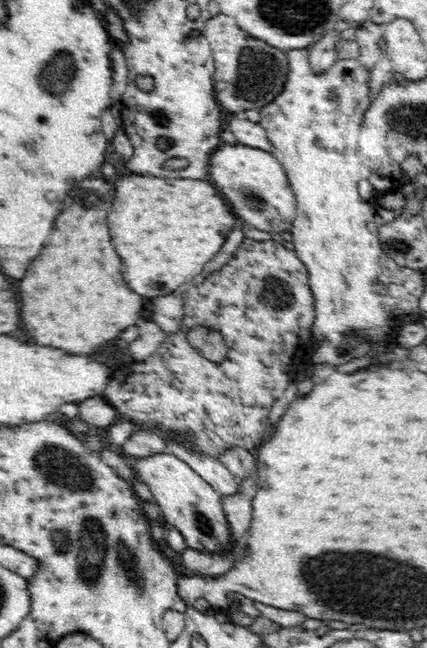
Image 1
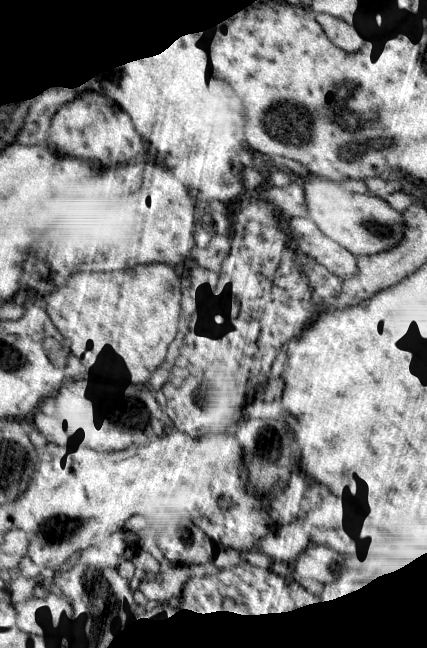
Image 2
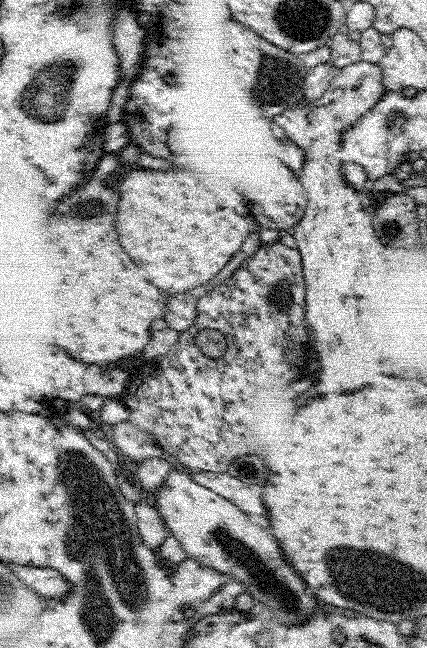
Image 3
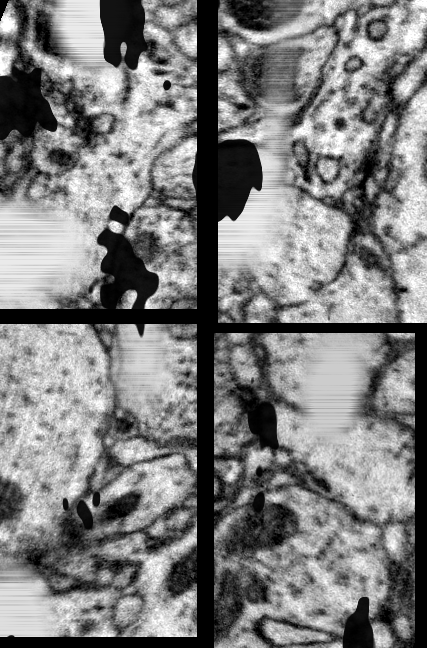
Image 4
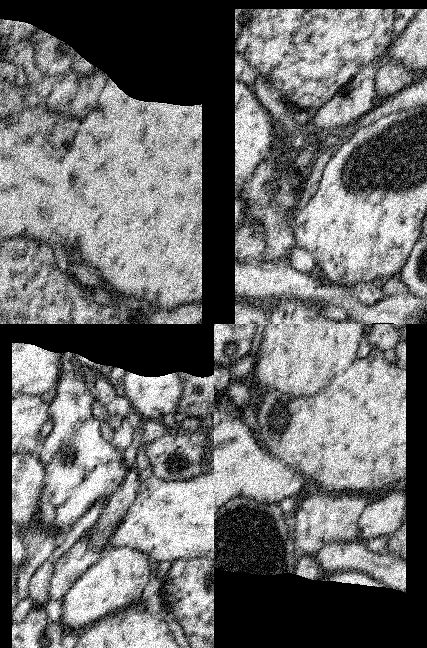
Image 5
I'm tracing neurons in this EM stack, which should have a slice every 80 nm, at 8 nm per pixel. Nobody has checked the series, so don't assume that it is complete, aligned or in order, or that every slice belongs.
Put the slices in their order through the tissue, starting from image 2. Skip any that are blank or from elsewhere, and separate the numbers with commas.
2, 1, 4, 3, 5

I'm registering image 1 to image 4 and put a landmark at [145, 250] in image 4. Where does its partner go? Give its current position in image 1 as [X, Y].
[277, 300]

